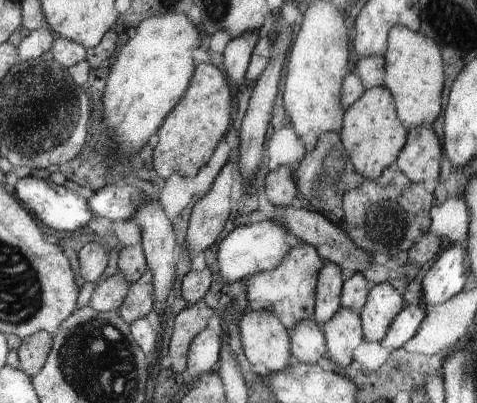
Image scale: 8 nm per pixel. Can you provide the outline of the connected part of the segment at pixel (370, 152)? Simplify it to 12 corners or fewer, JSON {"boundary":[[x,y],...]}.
{"boundary":[[348,73],[340,135],[354,171],[374,181],[408,139],[386,87]]}

